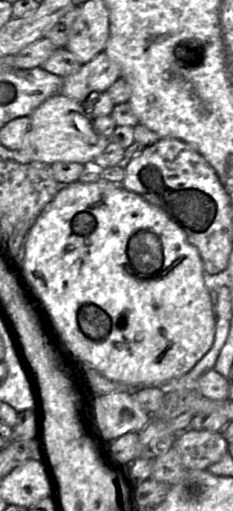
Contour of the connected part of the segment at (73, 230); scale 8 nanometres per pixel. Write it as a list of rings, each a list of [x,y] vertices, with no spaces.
[[[100,180],[95,183],[74,182],[62,185],[29,230],[23,254],[22,277],[26,288],[39,308],[44,326],[60,353],[70,361],[72,369],[91,366],[108,379],[131,388],[159,387],[188,373],[211,348],[216,331],[215,312],[208,289],[208,276],[198,249],[187,239],[184,230],[161,208],[140,195],[128,191],[121,183]]]

